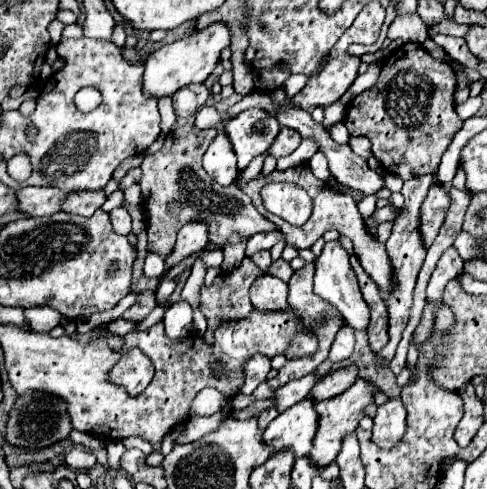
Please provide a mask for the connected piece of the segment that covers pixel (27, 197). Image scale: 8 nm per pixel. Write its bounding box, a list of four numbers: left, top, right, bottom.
[16,186,68,218]

